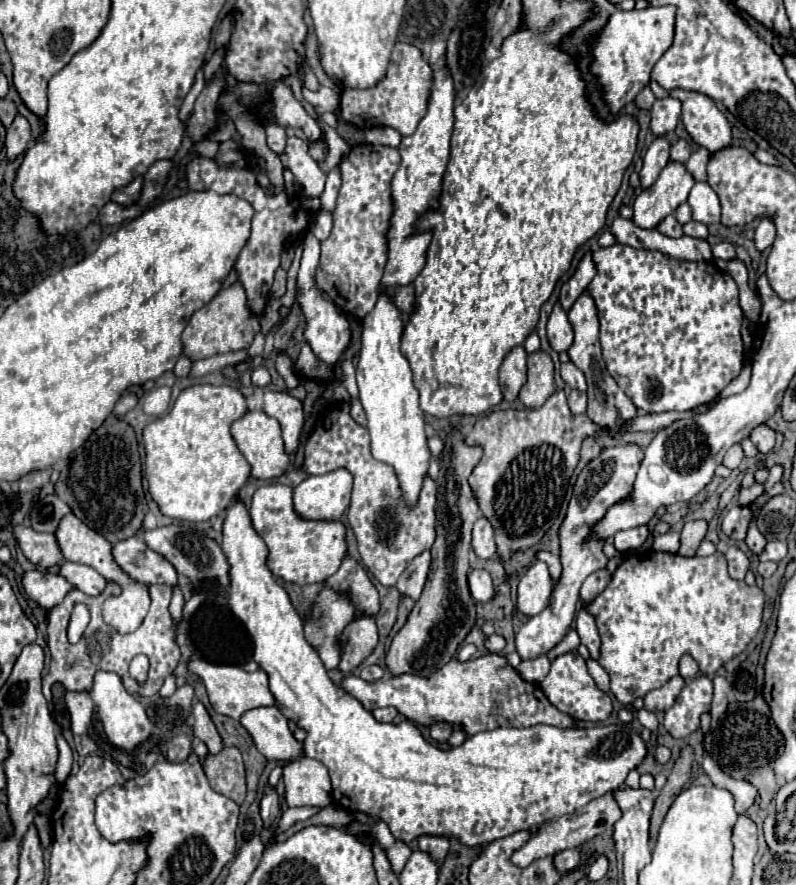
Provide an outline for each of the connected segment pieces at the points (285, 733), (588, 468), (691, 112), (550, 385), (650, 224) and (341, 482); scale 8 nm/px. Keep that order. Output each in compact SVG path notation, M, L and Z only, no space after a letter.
M276 706L250 708L240 716L240 724L252 736L258 752L268 760L286 762L290 758L304 756L302 744L294 740L288 730L288 720Z
M618 444L618 446L612 446L612 448L604 448L600 452L600 456L590 460L582 468L582 472L578 474L574 494L572 494L572 500L568 504L566 518L558 528L562 574L560 574L558 582L554 584L554 592L550 596L548 608L542 610L540 614L528 618L526 624L522 624L518 634L516 634L516 652L520 654L522 660L542 656L542 654L550 652L562 640L562 636L568 632L568 628L574 620L576 604L580 600L578 590L580 590L582 582L586 580L588 574L608 566L608 558L602 550L604 540L598 538L598 536L592 536L592 528L594 528L594 524L598 524L606 516L606 512L612 504L618 504L632 494L634 478L636 478L636 472L638 472L638 466L640 466L642 458L644 458L642 446L638 446L638 444Z
M682 88L670 90L670 96L682 102L682 122L694 142L710 152L718 152L732 144L732 126L710 96Z
M542 350L528 354L528 380L518 394L520 402L528 408L538 408L554 390L556 386L552 358Z
M674 160L668 162L660 172L660 178L636 198L632 222L640 228L656 228L666 214L672 214L682 202L686 202L692 186L694 176L686 166Z
M346 468L308 476L294 488L294 508L310 520L338 520L350 504L352 474Z

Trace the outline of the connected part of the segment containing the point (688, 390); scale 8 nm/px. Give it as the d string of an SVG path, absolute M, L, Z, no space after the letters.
M614 244L594 250L596 276L588 292L592 294L600 318L602 356L610 376L634 402L638 410L684 412L710 402L726 388L744 366L740 326L744 314L738 304L738 286L714 262L680 262L660 252Z

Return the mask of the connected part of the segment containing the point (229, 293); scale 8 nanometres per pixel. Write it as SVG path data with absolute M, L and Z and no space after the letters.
M234 282L232 286L220 290L204 308L192 314L188 326L182 332L184 354L190 356L192 360L202 360L214 354L244 350L250 348L258 332L260 332L260 316L254 314L252 308L248 306L248 298L242 282Z

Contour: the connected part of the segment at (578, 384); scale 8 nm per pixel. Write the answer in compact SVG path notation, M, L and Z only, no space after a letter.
M572 362L562 364L560 376L562 376L562 380L564 380L570 388L576 388L576 390L580 390L580 392L586 392L586 378L584 378L582 370L578 370Z

